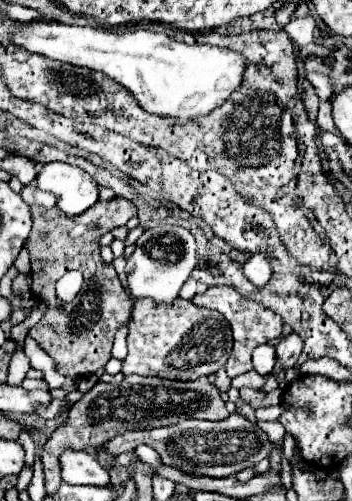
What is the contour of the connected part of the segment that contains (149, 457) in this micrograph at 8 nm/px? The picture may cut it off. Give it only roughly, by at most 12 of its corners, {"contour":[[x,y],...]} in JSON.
{"contour":[[138,446],[134,452],[150,466],[160,464],[150,446]]}

